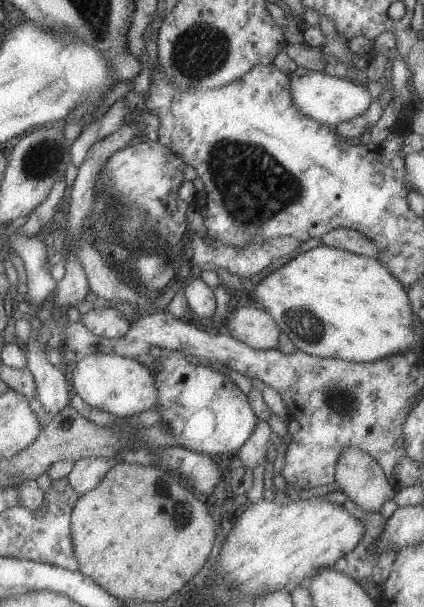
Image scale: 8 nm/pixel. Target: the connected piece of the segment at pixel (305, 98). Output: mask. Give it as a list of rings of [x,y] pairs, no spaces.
[[[303,66],[295,68],[295,71],[288,76],[289,95],[293,105],[297,106],[298,110],[309,119],[331,128],[360,114],[371,103],[369,100],[370,93],[365,87],[353,84],[349,80],[331,77],[323,72],[316,72]]]

